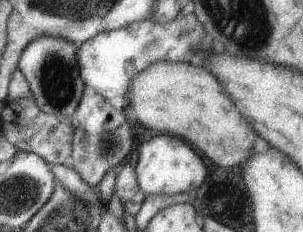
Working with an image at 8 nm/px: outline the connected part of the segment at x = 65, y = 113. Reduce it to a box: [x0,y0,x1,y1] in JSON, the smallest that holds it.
[16,36,84,121]

